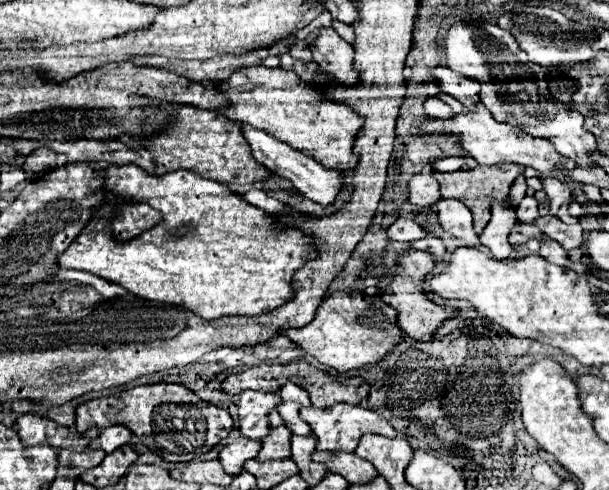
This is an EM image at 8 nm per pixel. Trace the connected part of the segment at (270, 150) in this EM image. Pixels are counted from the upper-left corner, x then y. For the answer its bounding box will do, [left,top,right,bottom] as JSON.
[243,124,345,208]

